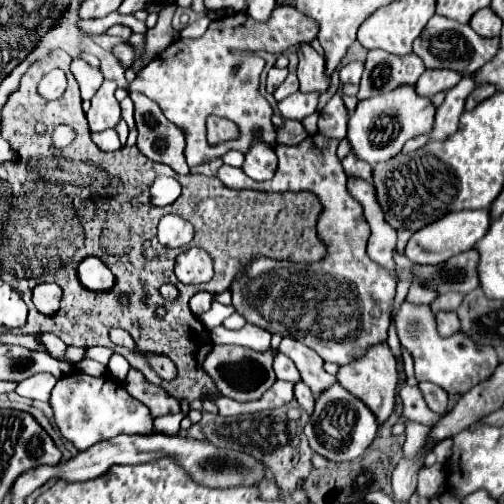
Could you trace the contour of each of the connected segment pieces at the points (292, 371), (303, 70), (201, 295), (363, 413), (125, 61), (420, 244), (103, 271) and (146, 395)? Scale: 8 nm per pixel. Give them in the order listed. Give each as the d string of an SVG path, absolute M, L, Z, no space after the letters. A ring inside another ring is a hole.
M279 353L275 357L273 371L275 371L277 379L281 379L281 381L291 381L291 383L299 383L301 381L301 375L299 375L295 363L287 355L283 355L283 353Z
M307 43L301 45L299 49L299 67L297 67L297 77L299 77L299 91L301 93L325 93L331 87L331 79L325 73L325 59Z
M199 291L199 293L195 293L195 295L189 299L189 309L193 311L193 315L201 317L201 315L211 307L211 299L213 299L211 293Z
M335 383L333 387L323 391L323 395L317 399L315 411L309 417L303 431L307 435L309 447L315 453L323 455L329 463L351 463L365 453L365 449L375 439L377 429L379 423L375 421L375 415L371 415L371 411L367 411L367 407L359 403L359 399L347 395L347 391L343 391L343 387Z
M122 43L115 46L112 50L113 54L119 64L124 68L128 69L133 63L133 46L128 43Z
M477 209L477 211L453 211L449 215L443 215L435 223L429 223L427 227L413 233L413 237L407 243L405 255L417 263L417 265L439 265L451 259L453 255L467 251L477 245L477 241L487 233L491 225L489 209Z
M87 257L77 267L79 281L91 289L91 291L107 291L113 287L113 273L107 269L107 265L97 257Z
M129 369L129 375L125 379L125 389L143 405L149 407L151 415L165 415L165 389L149 383L141 371Z

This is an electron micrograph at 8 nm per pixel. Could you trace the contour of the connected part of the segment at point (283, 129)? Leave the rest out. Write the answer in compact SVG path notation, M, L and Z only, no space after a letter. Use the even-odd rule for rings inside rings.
M285 121L281 127L275 127L275 133L275 145L297 145L307 137L307 131L299 121Z

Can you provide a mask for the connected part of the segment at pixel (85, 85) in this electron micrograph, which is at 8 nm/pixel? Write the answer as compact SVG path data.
M73 59L71 73L75 75L79 87L81 87L81 99L91 99L95 91L101 87L101 71L87 65L83 59Z

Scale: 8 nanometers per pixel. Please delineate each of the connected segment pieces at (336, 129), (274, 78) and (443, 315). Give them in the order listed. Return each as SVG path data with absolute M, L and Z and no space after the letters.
M335 93L319 115L319 133L325 137L343 139L347 135L347 121L349 113L341 101L341 95Z
M271 67L269 73L267 73L267 93L273 93L287 77L287 69L277 69L277 67Z
M439 311L437 323L439 323L441 335L453 335L455 331L459 331L459 317L455 311Z

